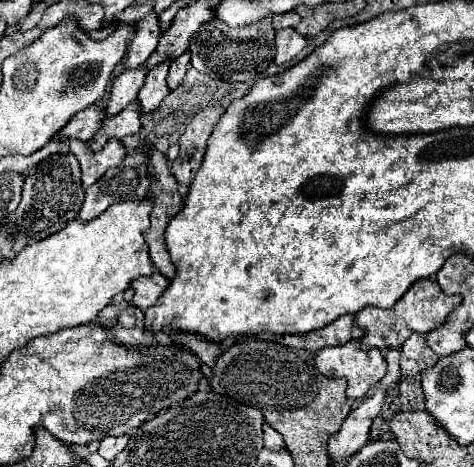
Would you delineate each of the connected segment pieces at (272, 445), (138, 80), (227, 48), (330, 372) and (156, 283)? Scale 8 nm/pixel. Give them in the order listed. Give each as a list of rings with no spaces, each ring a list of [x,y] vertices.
[[[264,423],[264,447],[266,449],[284,449],[284,439],[268,423]]]
[[[144,65],[136,67],[136,69],[126,69],[124,73],[120,73],[114,83],[112,83],[112,93],[110,93],[110,101],[108,101],[108,115],[116,115],[120,113],[128,103],[132,103],[138,97],[138,91],[142,89],[144,81],[146,81],[146,69]]]
[[[264,17],[256,25],[244,27],[228,27],[224,21],[208,21],[200,25],[200,29],[190,39],[190,53],[192,53],[192,67],[198,71],[218,77],[224,81],[248,81],[256,79],[274,59],[276,45],[274,45],[276,29],[272,27],[272,17]]]
[[[360,341],[324,347],[314,361],[322,375],[346,377],[348,399],[364,399],[364,395],[386,375],[386,359],[382,353],[378,349],[362,351]]]
[[[154,271],[152,277],[136,277],[136,281],[132,281],[132,289],[134,289],[132,303],[138,305],[140,309],[148,309],[156,303],[156,299],[162,295],[166,287],[168,287],[168,279],[164,279],[164,275],[158,271]]]

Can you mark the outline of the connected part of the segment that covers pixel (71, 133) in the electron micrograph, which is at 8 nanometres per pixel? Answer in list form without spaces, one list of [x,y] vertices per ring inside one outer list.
[[[92,105],[84,111],[76,113],[76,117],[72,117],[72,121],[68,121],[68,125],[58,133],[58,137],[76,137],[76,139],[88,141],[98,133],[98,129],[106,117],[108,115],[104,113],[104,107]]]

